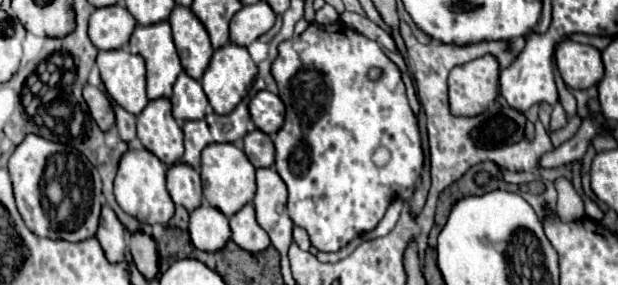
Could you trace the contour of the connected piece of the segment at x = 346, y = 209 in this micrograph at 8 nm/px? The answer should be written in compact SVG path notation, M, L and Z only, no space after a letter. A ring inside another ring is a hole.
M310 23L302 35L278 45L272 75L280 89L278 95L286 105L286 123L274 135L274 165L290 191L290 217L294 225L308 231L310 241L318 251L338 251L352 239L376 229L390 201L402 197L402 191L410 191L420 179L424 155L416 117L408 105L406 87L400 79L400 69L386 57L376 41L348 29L344 23ZM370 67L380 67L384 75L378 81L370 81ZM380 145L388 147L392 155L384 167L372 163L372 151Z

